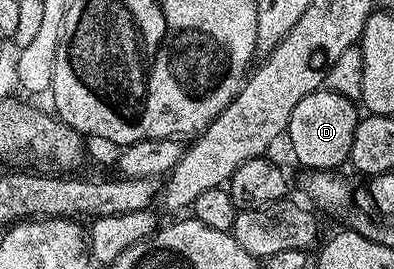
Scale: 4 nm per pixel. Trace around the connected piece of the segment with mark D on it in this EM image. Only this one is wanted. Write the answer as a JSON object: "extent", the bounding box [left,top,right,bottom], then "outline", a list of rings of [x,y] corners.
{"extent":[285,89,360,171],"outline":[[[320,89],[297,101],[297,109],[293,109],[293,117],[289,117],[285,139],[291,142],[291,151],[295,154],[296,161],[305,167],[304,169],[335,171],[351,158],[353,133],[360,118],[360,108],[352,100],[332,91]]]}

